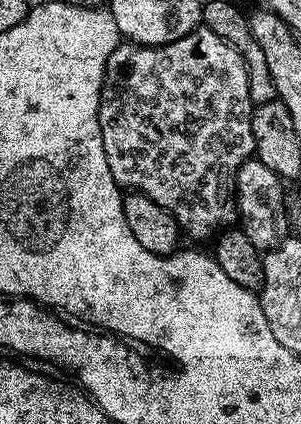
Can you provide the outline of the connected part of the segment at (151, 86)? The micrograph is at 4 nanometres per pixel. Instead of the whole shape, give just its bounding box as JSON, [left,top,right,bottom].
[100,25,254,240]

